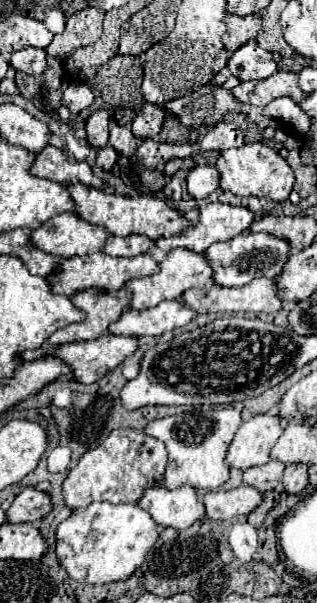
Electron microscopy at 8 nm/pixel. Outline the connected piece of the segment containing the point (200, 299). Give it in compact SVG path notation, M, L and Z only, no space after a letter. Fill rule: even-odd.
M255 278L241 288L205 286L193 288L179 298L181 304L189 304L197 314L205 312L277 312L281 300L277 298L277 286L271 278Z

